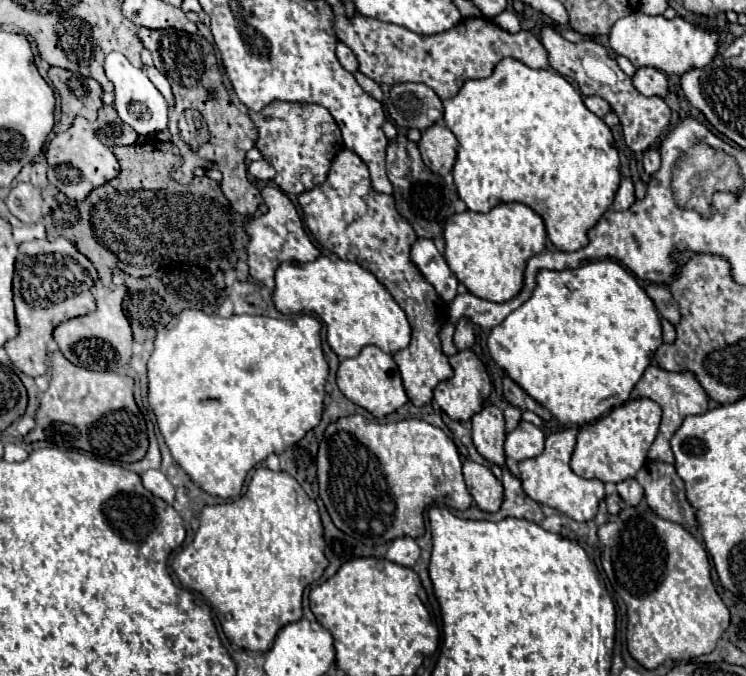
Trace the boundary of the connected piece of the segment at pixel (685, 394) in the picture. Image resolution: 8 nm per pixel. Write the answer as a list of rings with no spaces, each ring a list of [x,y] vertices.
[[[652,364],[652,366],[648,366],[648,370],[644,372],[644,376],[640,378],[640,382],[634,386],[634,390],[630,394],[630,400],[638,400],[638,398],[650,398],[650,400],[658,402],[660,408],[662,408],[660,432],[656,436],[656,446],[650,446],[648,458],[674,464],[670,438],[680,428],[680,424],[686,416],[698,416],[698,414],[704,414],[708,410],[706,390],[696,382],[696,376],[692,372],[666,372],[666,370],[658,368],[656,364]]]

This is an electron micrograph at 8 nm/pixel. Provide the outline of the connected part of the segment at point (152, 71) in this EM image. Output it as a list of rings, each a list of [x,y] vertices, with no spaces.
[[[154,66],[146,68],[146,74],[148,74],[148,78],[154,82],[154,86],[168,98],[168,104],[172,104],[172,92],[170,92],[170,84],[168,84],[168,80],[166,80]]]

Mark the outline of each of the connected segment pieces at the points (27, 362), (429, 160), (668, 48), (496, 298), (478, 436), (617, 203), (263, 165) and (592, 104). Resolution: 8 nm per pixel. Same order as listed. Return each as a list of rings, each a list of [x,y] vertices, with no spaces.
[[[44,238],[20,244],[14,272],[14,304],[20,334],[4,346],[18,370],[30,378],[46,374],[46,346],[52,342],[52,330],[68,318],[78,318],[96,310],[92,294],[96,280],[98,272],[94,264],[66,238],[56,238],[54,242]]]
[[[432,124],[418,142],[424,164],[440,176],[446,176],[456,160],[458,140],[444,124]]]
[[[634,12],[626,18],[620,18],[610,32],[610,48],[618,56],[626,56],[636,68],[650,66],[662,70],[666,74],[682,75],[692,68],[704,68],[710,64],[718,50],[720,32],[714,26],[688,22],[680,16],[668,20],[664,16],[648,16],[642,12]]]
[[[520,202],[498,204],[488,214],[462,212],[454,214],[444,228],[446,262],[456,278],[478,298],[490,302],[508,302],[524,286],[524,266],[528,258],[540,254],[548,234],[542,218]]]
[[[484,406],[472,416],[472,440],[476,450],[492,464],[506,466],[504,416],[496,406]]]
[[[624,176],[622,182],[620,182],[620,188],[618,188],[616,196],[614,196],[612,208],[614,208],[614,210],[626,210],[628,206],[632,206],[634,200],[636,200],[636,198],[634,198],[634,184],[632,184],[630,178]]]
[[[260,160],[260,162],[250,162],[248,172],[250,172],[254,178],[258,178],[258,180],[266,180],[266,182],[274,180],[274,176],[276,176],[276,170],[274,170],[274,168],[272,168],[266,160]]]
[[[586,96],[586,98],[584,98],[584,104],[586,104],[586,108],[588,108],[590,112],[594,112],[598,118],[604,118],[604,116],[610,112],[610,104],[608,104],[604,98],[600,98],[600,96]]]

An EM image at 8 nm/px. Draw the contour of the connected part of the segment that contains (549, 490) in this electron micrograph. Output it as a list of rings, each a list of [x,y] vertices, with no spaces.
[[[580,424],[580,426],[572,426],[568,430],[550,434],[546,438],[546,448],[544,448],[544,452],[540,456],[518,462],[518,468],[520,468],[520,474],[522,474],[520,480],[522,480],[524,492],[532,500],[536,500],[536,502],[540,502],[544,506],[556,508],[556,510],[564,512],[566,516],[574,518],[576,522],[592,520],[596,516],[596,510],[598,510],[600,500],[604,498],[604,484],[600,480],[580,478],[568,466],[570,456],[572,456],[572,450],[574,450],[574,444],[576,444],[576,434],[584,426],[586,424]]]

